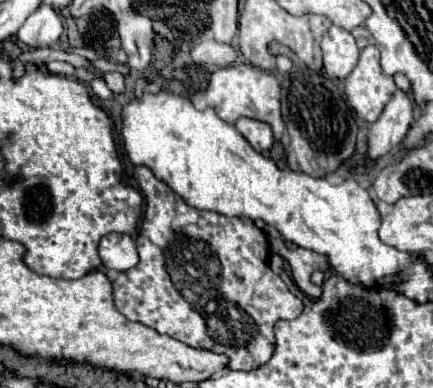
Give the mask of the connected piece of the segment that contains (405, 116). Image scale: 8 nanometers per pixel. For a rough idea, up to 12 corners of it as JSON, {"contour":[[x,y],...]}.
{"contour":[[396,90],[368,130],[368,160],[390,154],[414,120],[408,92]]}

